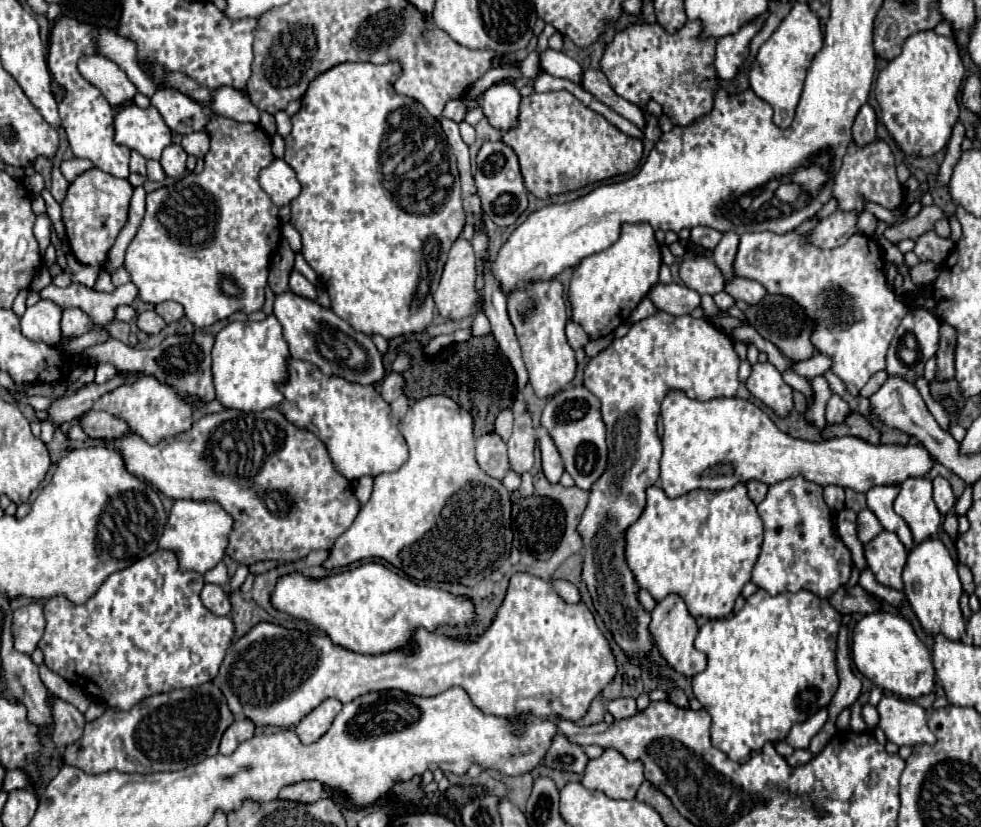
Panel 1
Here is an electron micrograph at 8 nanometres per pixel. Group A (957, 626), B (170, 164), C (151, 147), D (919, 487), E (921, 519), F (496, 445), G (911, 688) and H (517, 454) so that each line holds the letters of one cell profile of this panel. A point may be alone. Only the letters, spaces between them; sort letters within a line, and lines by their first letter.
A
B
C
D E
F
G
H

